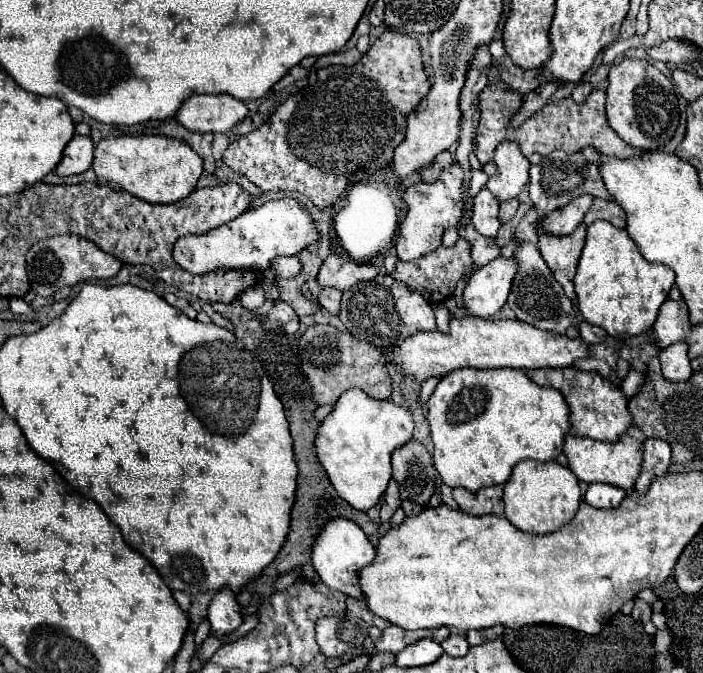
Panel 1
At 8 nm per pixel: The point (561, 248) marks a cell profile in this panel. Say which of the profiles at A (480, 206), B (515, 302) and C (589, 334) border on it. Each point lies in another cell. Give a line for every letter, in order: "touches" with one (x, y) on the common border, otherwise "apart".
A: apart
B: touches (553, 274)
C: apart

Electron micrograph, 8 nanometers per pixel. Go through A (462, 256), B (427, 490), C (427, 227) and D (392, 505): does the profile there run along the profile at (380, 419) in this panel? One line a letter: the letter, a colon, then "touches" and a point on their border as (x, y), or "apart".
A: apart
B: touches (391, 456)
C: apart
D: touches (386, 487)

